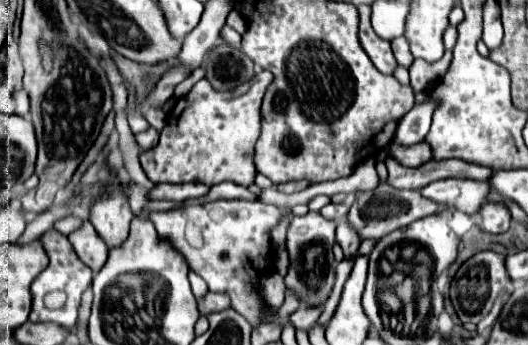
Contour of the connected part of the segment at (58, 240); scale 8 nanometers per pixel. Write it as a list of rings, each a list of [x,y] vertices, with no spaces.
[[[47,231],[41,237],[41,243],[45,247],[45,253],[49,257],[49,265],[37,275],[37,279],[31,283],[31,297],[33,297],[33,307],[29,321],[35,323],[57,323],[65,329],[75,329],[77,323],[77,311],[81,303],[83,291],[91,285],[91,269],[85,267],[79,257],[75,255],[73,247],[69,245],[69,239],[61,235],[59,231]]]

